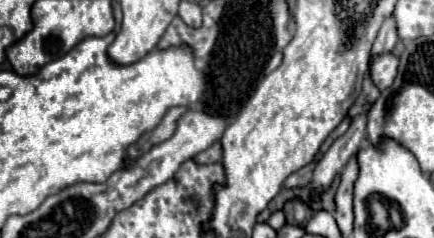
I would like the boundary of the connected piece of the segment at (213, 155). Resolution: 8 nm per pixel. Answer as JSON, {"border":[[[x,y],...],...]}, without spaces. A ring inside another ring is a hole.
{"border":[[[219,141],[213,143],[209,149],[197,153],[197,155],[193,157],[193,161],[195,161],[195,163],[201,163],[201,165],[205,165],[205,163],[217,163],[219,159],[221,159],[221,143],[219,143]]]}

